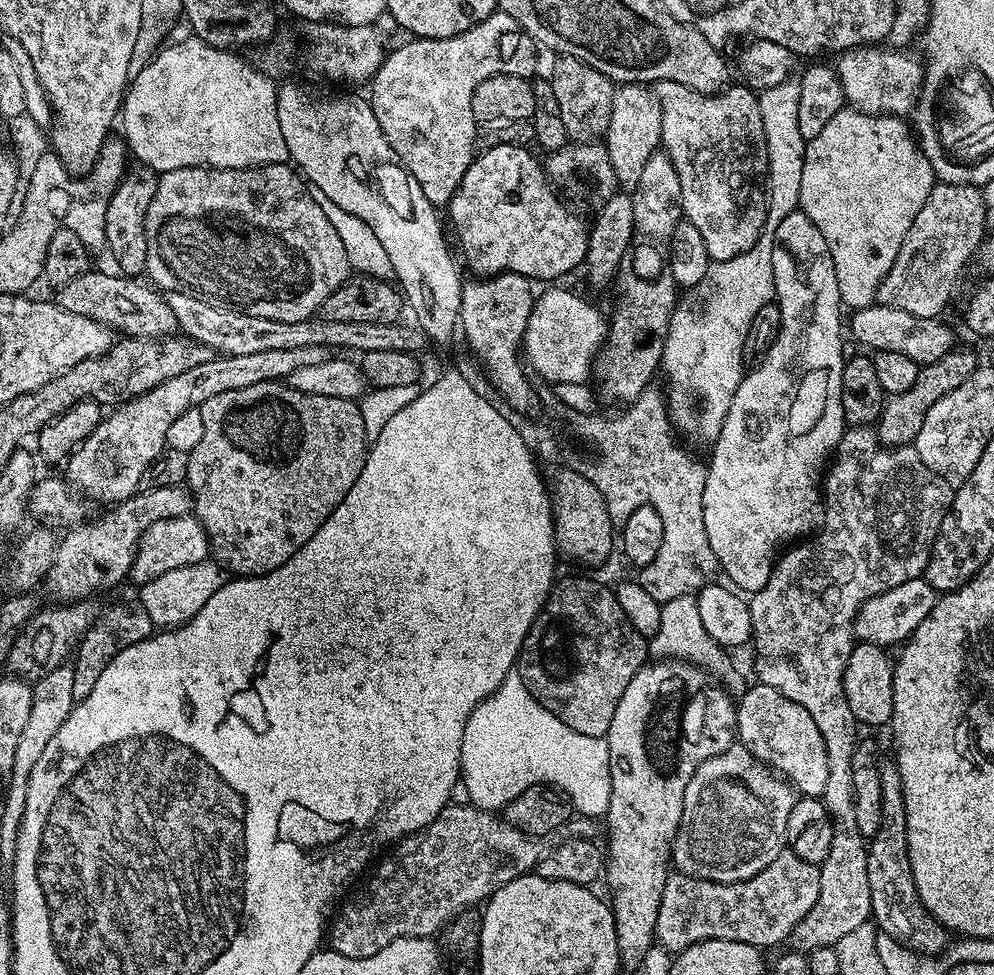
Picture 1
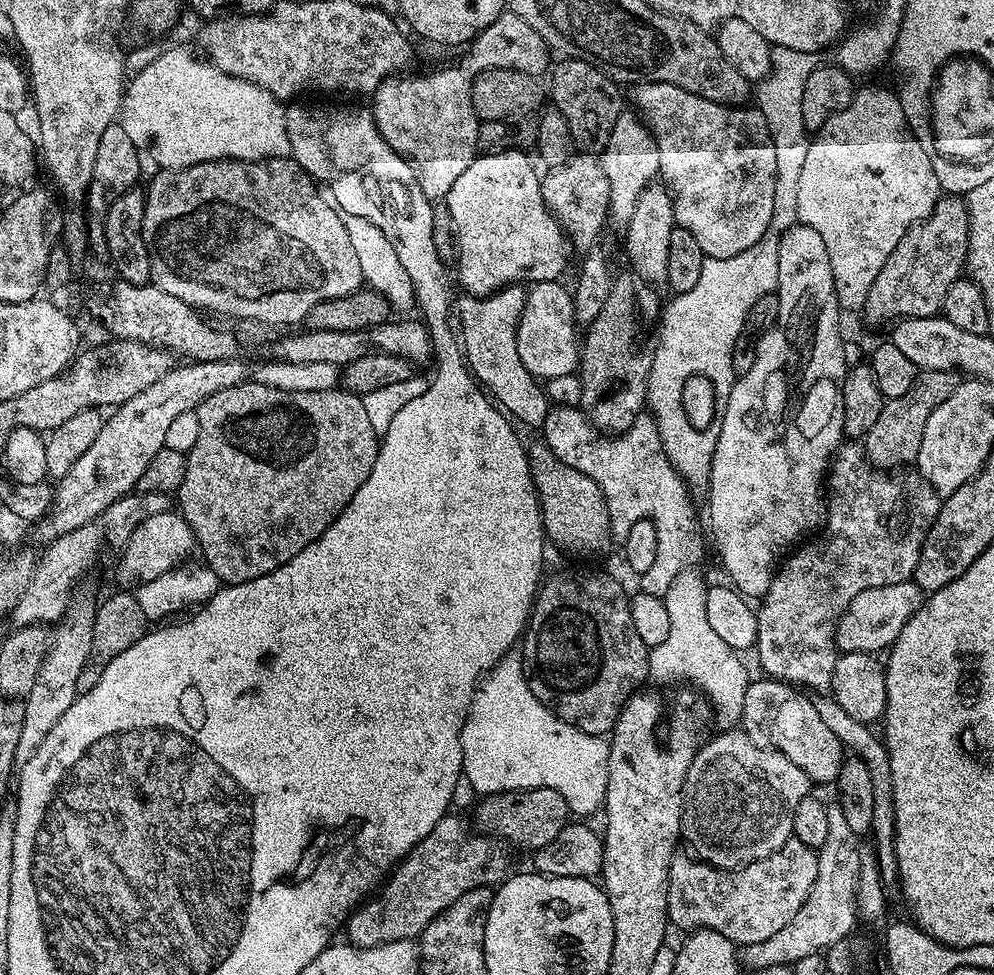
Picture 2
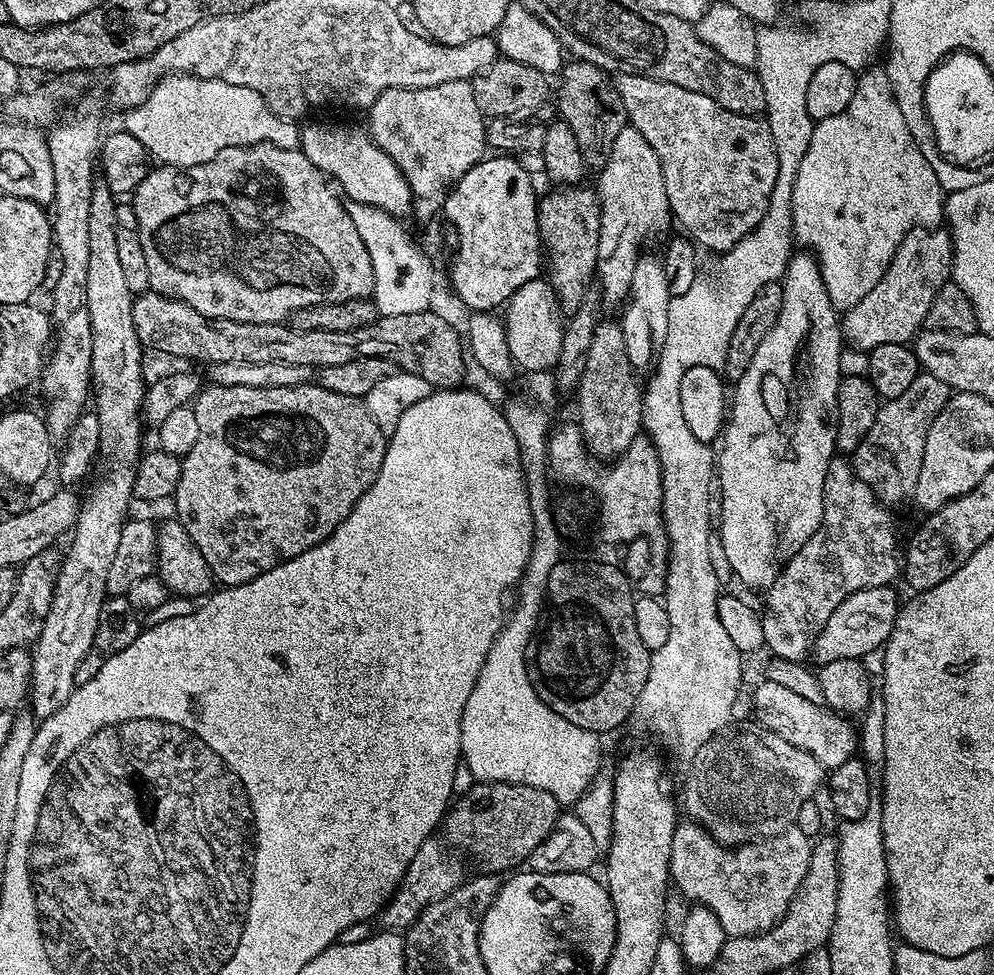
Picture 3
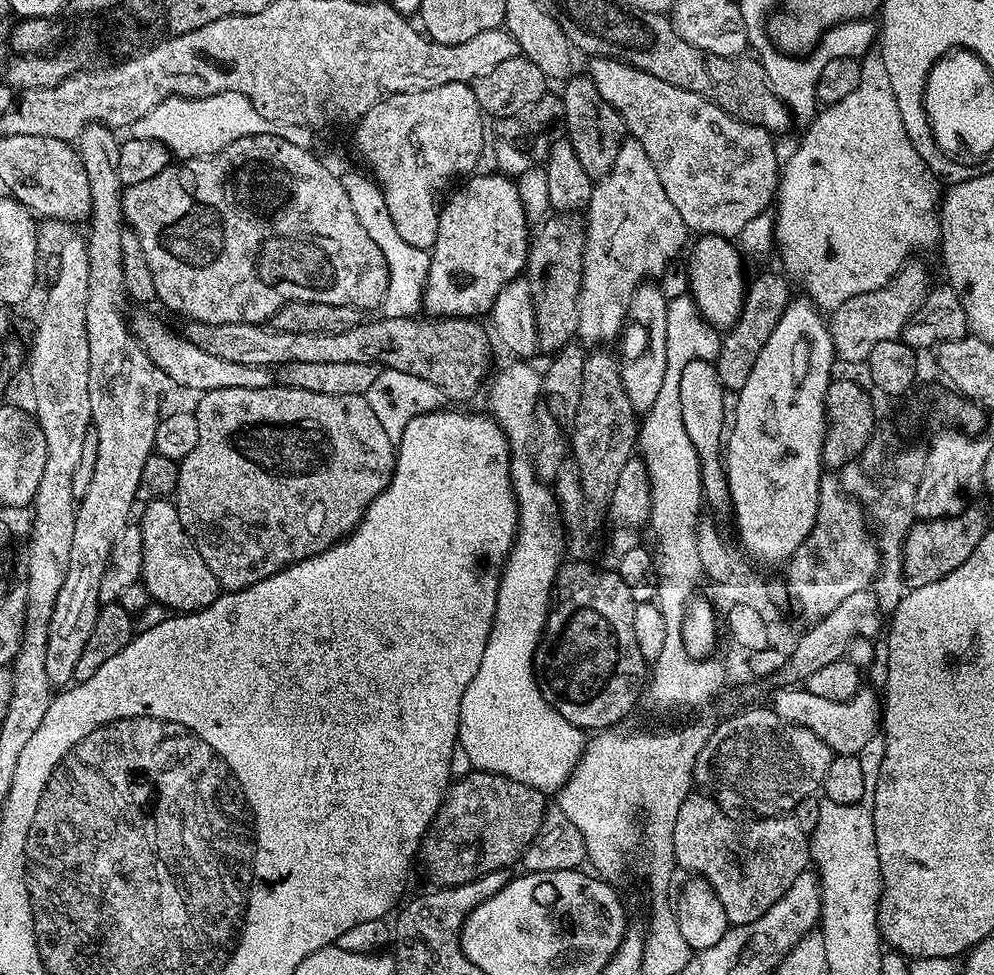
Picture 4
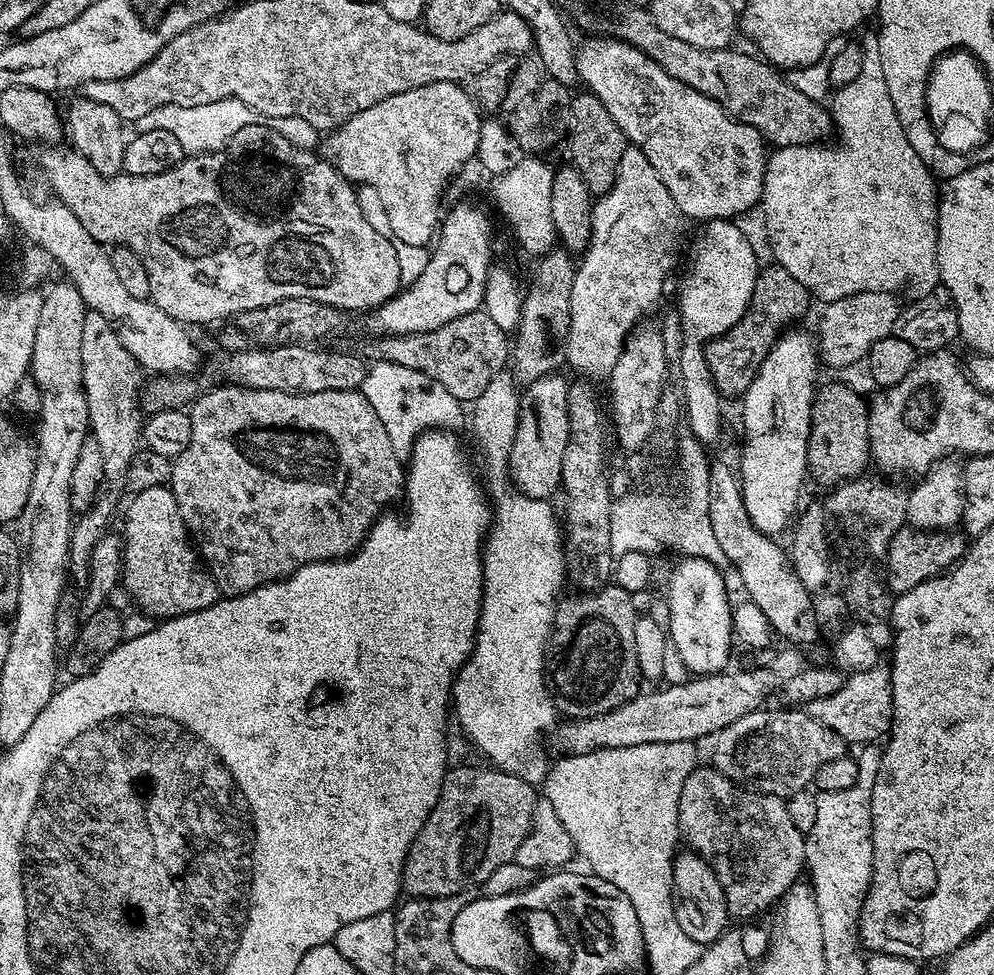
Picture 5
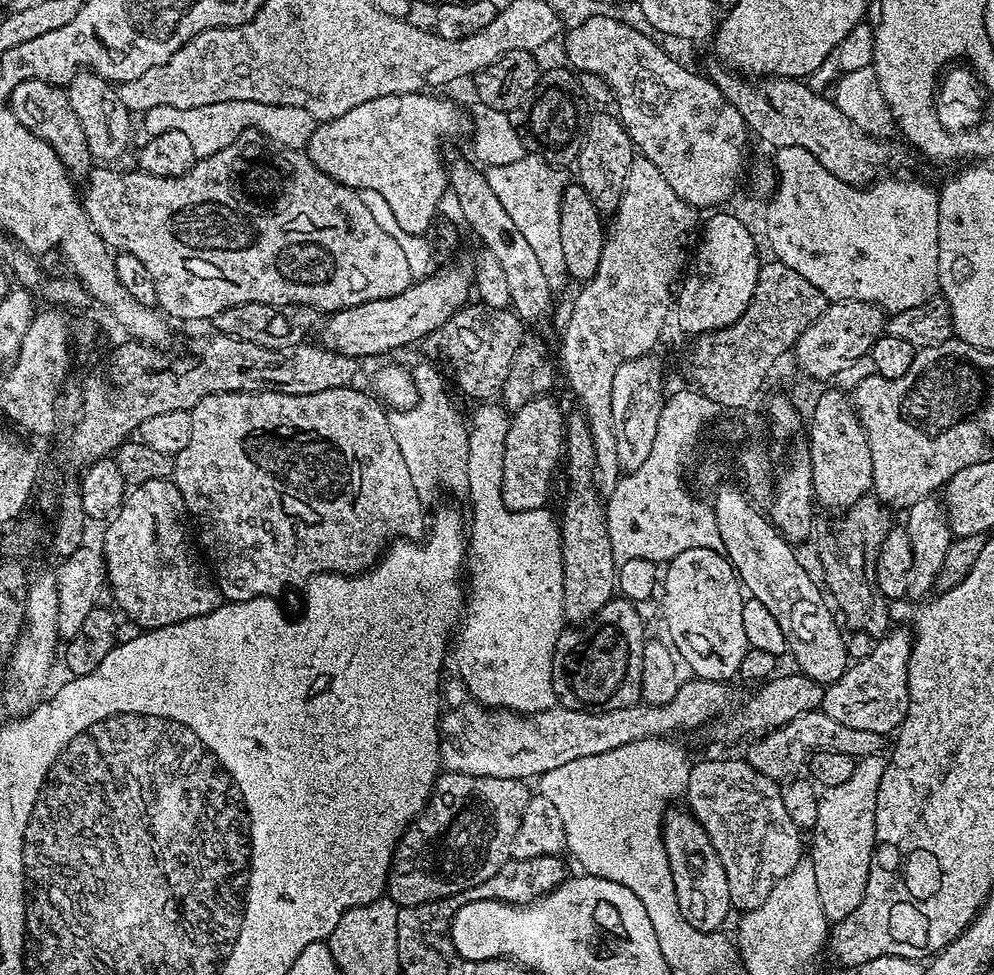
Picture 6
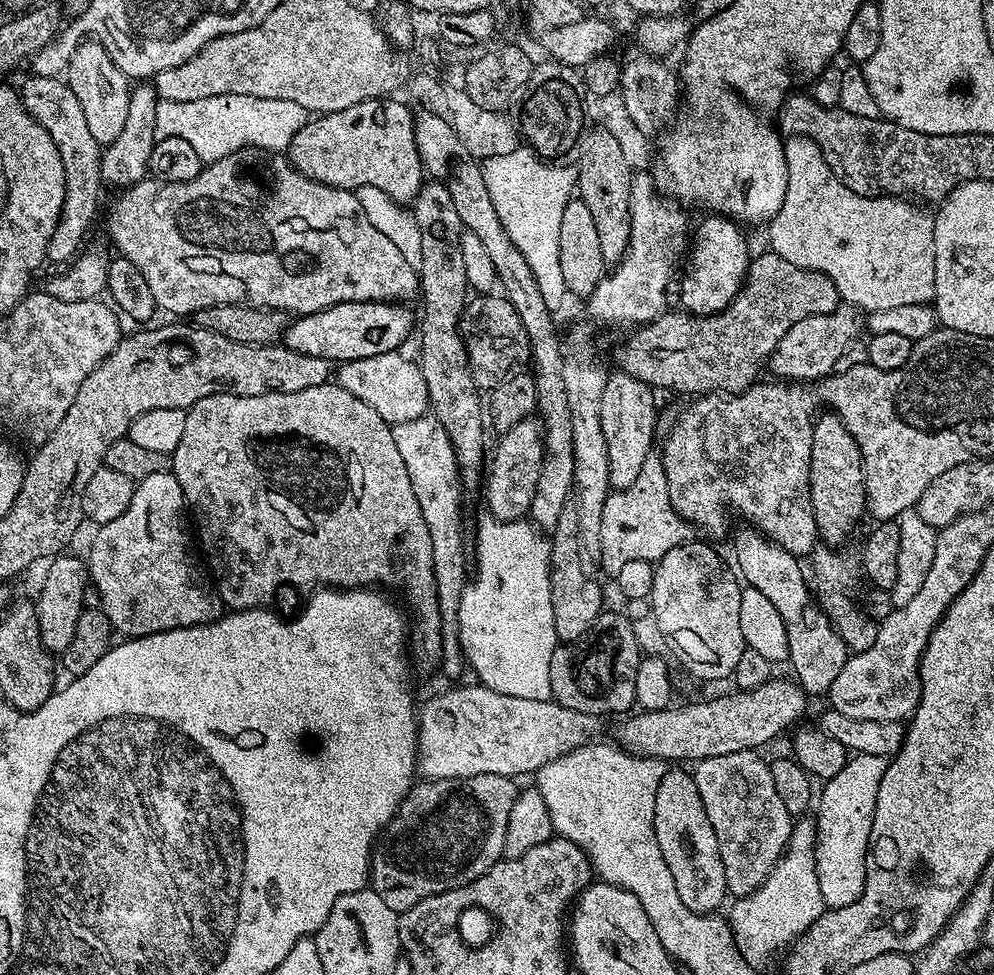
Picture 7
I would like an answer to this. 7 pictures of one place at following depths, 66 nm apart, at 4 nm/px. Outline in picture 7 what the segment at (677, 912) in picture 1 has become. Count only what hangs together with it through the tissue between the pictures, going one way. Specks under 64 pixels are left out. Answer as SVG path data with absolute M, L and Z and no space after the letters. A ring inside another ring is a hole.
M746 748L711 756L699 761L694 768L698 794L702 794L714 834L718 834L728 890L736 898L751 896L764 885L781 856L788 851L794 827L794 816L787 812L774 786L770 763L760 755L759 751Z

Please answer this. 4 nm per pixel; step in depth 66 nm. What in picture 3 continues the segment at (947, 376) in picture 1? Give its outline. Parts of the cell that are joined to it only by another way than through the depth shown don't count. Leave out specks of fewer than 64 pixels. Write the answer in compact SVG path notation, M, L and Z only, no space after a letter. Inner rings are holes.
M921 370L918 378L914 378L914 383L904 393L898 394L898 398L881 403L874 418L874 426L870 426L866 438L862 438L862 442L850 456L856 477L872 485L872 491L881 503L897 506L903 500L913 499L918 486L918 470L922 470L926 434L930 434L934 418L938 418L953 395L953 388L942 382L942 378L934 378L934 374Z

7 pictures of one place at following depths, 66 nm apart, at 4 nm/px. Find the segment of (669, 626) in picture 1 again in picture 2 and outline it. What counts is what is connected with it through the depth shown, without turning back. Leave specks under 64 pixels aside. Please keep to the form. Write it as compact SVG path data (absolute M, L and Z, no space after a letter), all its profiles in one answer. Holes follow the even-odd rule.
M685 570L680 572L678 578L674 580L674 586L662 597L666 611L670 613L670 634L663 640L662 646L654 646L648 653L648 670L651 679L657 680L660 686L680 686L688 685L699 690L706 697L711 711L714 713L714 720L720 726L736 726L741 723L742 702L746 698L746 690L750 683L750 675L744 669L744 664L740 661L741 653L732 649L718 638L717 631L710 626L706 616L706 598L709 585L704 584L704 580L696 572Z

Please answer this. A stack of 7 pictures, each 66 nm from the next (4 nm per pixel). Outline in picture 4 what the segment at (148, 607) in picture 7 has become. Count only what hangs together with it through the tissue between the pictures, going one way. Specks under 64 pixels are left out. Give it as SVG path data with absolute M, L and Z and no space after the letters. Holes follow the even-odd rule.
M152 498L144 508L144 517L138 520L142 538L142 564L140 580L149 597L173 613L200 612L222 595L218 578L206 566L198 546L186 534L182 518L178 518L175 503L168 498Z

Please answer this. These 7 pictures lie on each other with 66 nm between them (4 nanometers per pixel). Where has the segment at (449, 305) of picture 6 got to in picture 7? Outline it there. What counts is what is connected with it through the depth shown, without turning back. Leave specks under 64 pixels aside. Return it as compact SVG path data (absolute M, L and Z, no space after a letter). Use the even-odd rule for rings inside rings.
M367 300L366 302L341 302L305 316L297 315L282 333L285 348L298 350L298 354L310 354L329 362L343 362L358 358L374 358L374 354L386 354L403 349L404 339L412 332L412 312L400 302Z

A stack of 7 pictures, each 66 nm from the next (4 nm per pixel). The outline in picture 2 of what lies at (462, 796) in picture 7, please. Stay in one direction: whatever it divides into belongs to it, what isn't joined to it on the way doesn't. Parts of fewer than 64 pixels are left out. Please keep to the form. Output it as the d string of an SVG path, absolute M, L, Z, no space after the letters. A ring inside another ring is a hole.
M527 788L521 792L499 792L483 797L476 808L474 824L481 833L487 834L505 845L517 844L520 848L535 850L554 842L558 834L570 822L566 798L553 788Z

